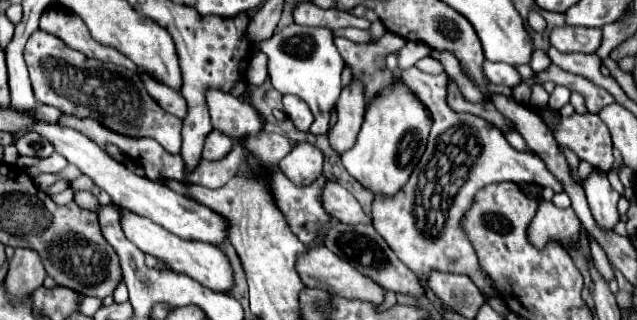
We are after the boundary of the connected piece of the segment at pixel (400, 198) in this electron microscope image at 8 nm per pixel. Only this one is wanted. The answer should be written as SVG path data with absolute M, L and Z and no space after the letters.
M412 66L400 72L400 76L404 76L412 88L416 88L416 94L420 94L434 116L434 126L426 152L404 188L394 196L376 196L372 200L372 224L386 244L396 252L396 256L400 256L400 260L420 280L428 278L428 272L434 268L442 272L468 274L480 290L488 292L490 296L498 296L488 276L480 270L476 252L460 228L460 220L468 210L468 204L472 204L472 196L486 184L508 180L516 184L548 186L554 192L562 192L562 188L534 152L514 150L506 142L504 134L488 120L482 120L470 112L454 112L446 102L446 72L432 76Z

